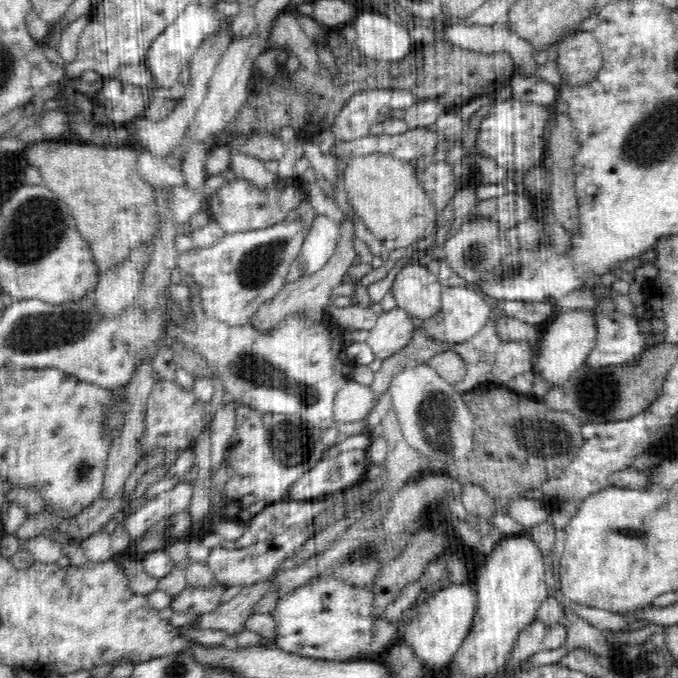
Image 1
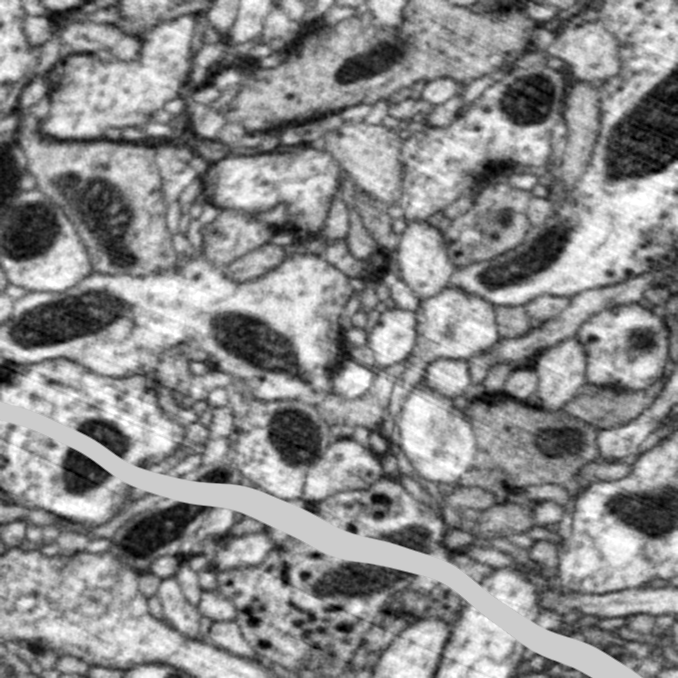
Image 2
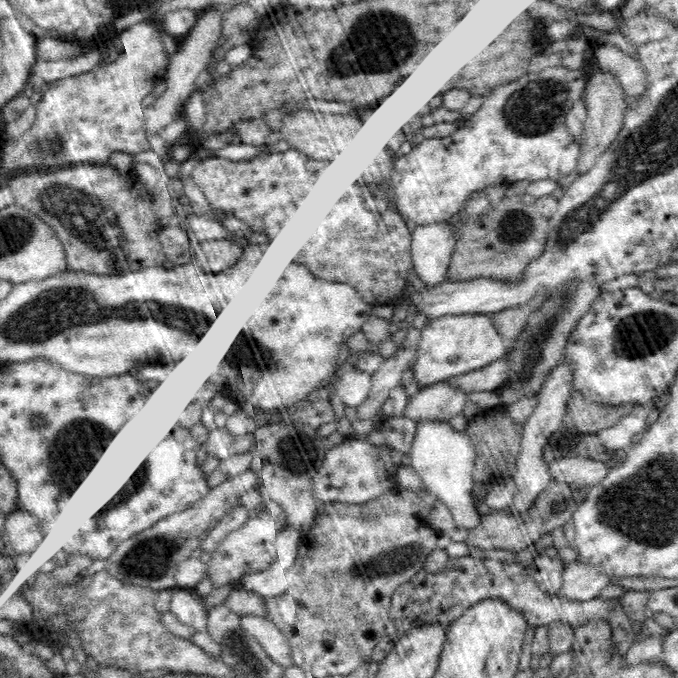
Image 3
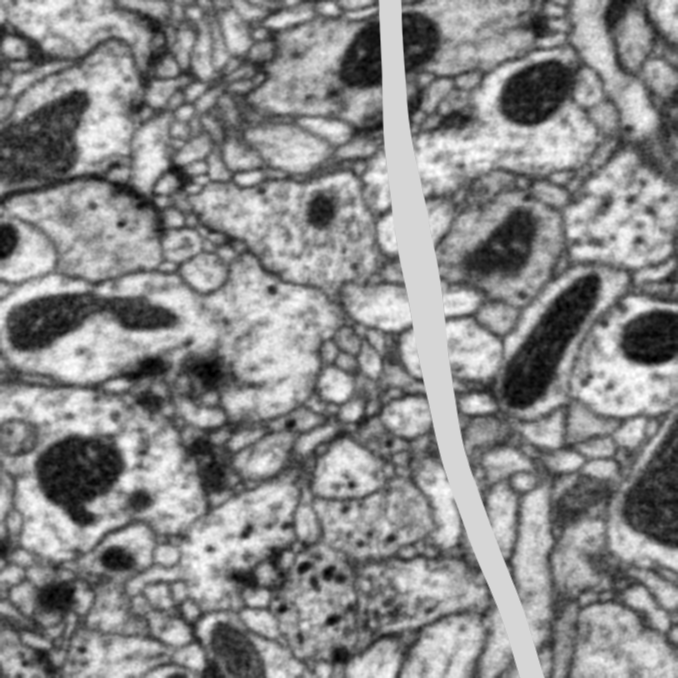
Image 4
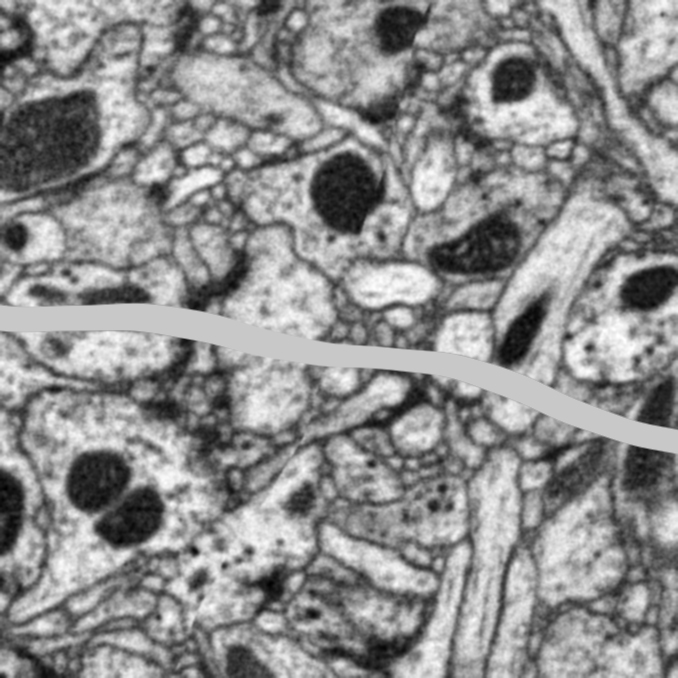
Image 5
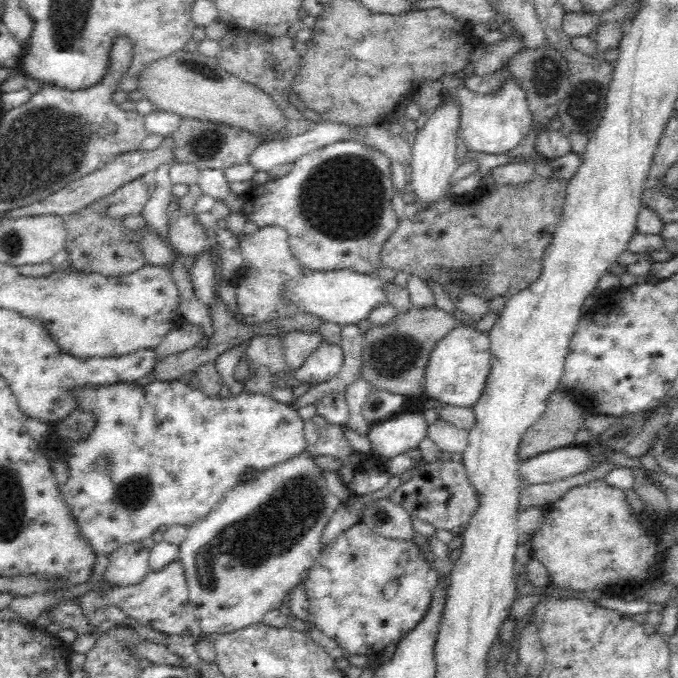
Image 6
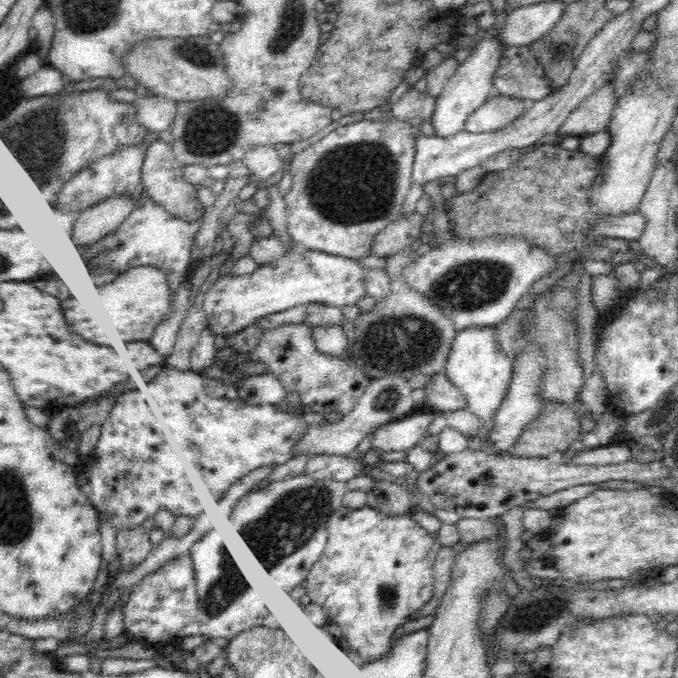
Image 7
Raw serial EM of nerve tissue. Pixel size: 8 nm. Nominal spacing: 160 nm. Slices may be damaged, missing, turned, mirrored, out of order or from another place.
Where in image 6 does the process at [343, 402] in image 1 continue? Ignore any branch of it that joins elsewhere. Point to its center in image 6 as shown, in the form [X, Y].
[326, 362]

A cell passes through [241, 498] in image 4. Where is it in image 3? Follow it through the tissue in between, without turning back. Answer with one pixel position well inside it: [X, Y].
[251, 550]

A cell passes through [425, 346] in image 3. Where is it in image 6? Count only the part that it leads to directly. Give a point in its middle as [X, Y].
[459, 366]

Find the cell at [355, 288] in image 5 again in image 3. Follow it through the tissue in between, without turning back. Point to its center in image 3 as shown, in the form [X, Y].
[659, 183]

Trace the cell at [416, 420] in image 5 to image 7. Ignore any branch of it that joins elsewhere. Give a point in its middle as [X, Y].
[403, 435]

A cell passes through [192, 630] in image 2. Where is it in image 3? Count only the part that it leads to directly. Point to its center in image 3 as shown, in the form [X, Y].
[188, 607]

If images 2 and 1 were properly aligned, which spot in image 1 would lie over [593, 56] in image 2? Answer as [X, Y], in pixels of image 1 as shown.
[584, 69]

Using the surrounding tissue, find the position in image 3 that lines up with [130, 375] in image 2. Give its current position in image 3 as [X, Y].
[110, 380]

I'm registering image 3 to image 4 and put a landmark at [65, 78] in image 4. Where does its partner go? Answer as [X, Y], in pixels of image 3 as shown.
[83, 75]

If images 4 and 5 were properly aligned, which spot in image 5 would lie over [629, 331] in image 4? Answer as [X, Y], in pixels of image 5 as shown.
[616, 287]

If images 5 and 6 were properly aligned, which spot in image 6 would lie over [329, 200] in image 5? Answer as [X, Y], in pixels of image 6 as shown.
[325, 207]

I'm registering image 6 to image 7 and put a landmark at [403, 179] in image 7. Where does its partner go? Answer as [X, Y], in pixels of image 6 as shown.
[394, 191]

